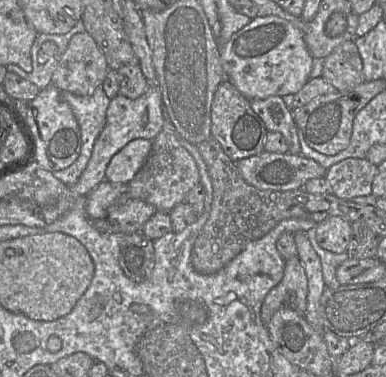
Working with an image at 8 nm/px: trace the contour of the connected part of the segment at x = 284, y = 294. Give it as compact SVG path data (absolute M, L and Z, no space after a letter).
M299 257L286 260L283 279L264 298L260 312L261 320L266 325L275 311L282 306L290 307L304 315L307 293L307 276Z

